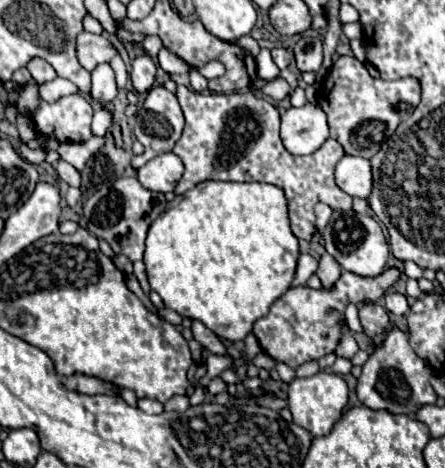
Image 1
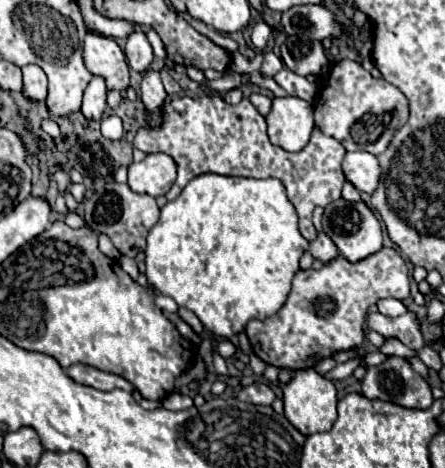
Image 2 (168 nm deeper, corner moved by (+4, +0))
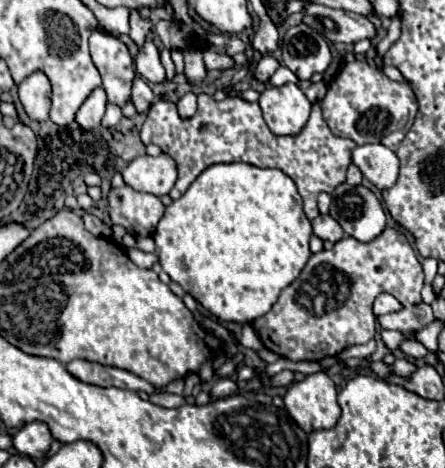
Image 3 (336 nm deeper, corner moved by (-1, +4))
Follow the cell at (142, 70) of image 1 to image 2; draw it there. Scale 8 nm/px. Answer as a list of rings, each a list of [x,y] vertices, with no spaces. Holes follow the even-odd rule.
[[[145,32],[129,34],[127,46],[125,46],[125,56],[133,70],[145,72],[149,68],[149,64],[153,60],[153,50],[151,50],[151,44],[149,44]]]

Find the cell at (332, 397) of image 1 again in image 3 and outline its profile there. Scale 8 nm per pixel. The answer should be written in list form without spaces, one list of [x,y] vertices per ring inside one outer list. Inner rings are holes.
[[[318,372],[318,374],[306,376],[302,382],[290,384],[288,392],[284,396],[284,406],[286,406],[288,414],[296,420],[296,424],[304,432],[324,430],[324,428],[332,428],[340,418],[340,406],[336,402],[336,394],[338,392],[336,392],[336,386],[334,386],[332,378],[324,372]]]

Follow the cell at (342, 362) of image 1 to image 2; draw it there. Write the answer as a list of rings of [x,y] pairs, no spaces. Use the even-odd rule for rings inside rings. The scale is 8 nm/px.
[[[397,339],[388,340],[381,348],[378,348],[377,350],[387,355],[396,355],[400,357],[410,358],[413,356],[417,356],[414,350],[407,348],[407,346],[405,346]]]

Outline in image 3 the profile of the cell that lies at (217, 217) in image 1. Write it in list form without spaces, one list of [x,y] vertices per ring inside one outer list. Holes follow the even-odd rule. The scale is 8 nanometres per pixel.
[[[238,162],[238,164],[214,164],[214,166],[208,166],[208,168],[190,184],[190,188],[188,188],[178,200],[174,200],[174,202],[166,208],[162,220],[160,220],[158,226],[156,226],[154,242],[156,242],[156,248],[158,248],[158,262],[160,262],[162,270],[164,270],[174,282],[178,282],[178,284],[184,288],[186,294],[190,294],[198,304],[202,304],[202,306],[204,306],[212,316],[216,316],[218,320],[244,324],[244,322],[252,322],[252,320],[264,316],[264,314],[274,306],[274,302],[278,300],[280,290],[284,290],[286,286],[290,286],[290,284],[300,276],[304,264],[306,264],[308,258],[310,258],[310,248],[308,248],[310,236],[312,236],[312,226],[310,226],[310,220],[304,216],[302,196],[298,194],[294,180],[292,180],[290,176],[286,176],[286,174],[284,174],[282,170],[278,170],[278,168],[256,168],[256,166]]]

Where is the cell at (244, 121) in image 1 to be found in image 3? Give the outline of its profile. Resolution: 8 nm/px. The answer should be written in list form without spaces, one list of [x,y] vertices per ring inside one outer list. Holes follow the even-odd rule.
[[[198,94],[198,112],[192,118],[180,118],[174,102],[154,102],[150,112],[142,124],[140,138],[144,144],[156,144],[168,156],[172,156],[178,164],[178,180],[170,190],[170,198],[178,200],[188,186],[198,178],[202,170],[212,164],[230,164],[230,162],[246,162],[256,168],[278,168],[288,174],[304,200],[304,214],[308,220],[318,216],[316,196],[320,192],[332,192],[336,186],[346,182],[346,170],[350,166],[350,154],[354,150],[354,142],[348,138],[334,136],[322,118],[322,110],[318,104],[312,106],[312,116],[308,124],[302,128],[300,136],[274,136],[264,118],[258,102],[246,102],[242,98],[226,98],[222,102],[214,100],[214,96]]]

